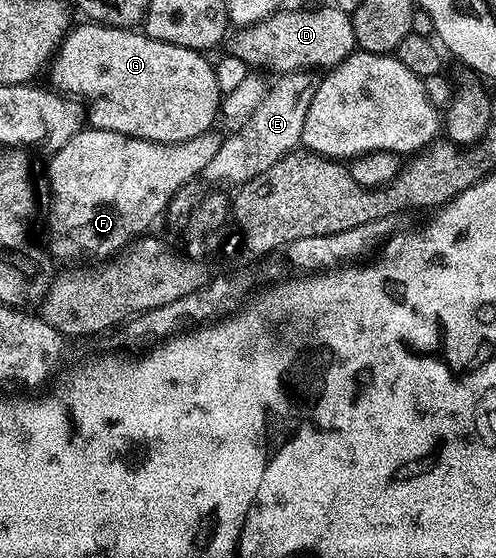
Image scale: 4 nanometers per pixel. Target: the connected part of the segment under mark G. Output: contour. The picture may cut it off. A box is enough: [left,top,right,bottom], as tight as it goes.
[52,21,223,144]

